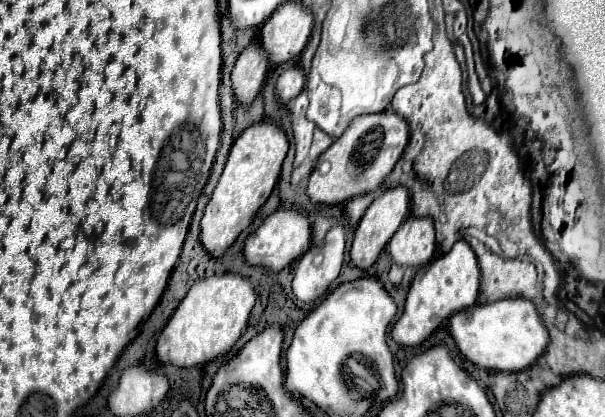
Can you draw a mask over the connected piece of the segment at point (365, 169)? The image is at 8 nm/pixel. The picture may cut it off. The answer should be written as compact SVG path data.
M392 110L356 118L356 122L352 122L352 126L348 126L348 130L318 158L316 168L308 178L306 194L312 202L338 204L376 190L402 156L408 136L408 122L404 122L404 118Z

